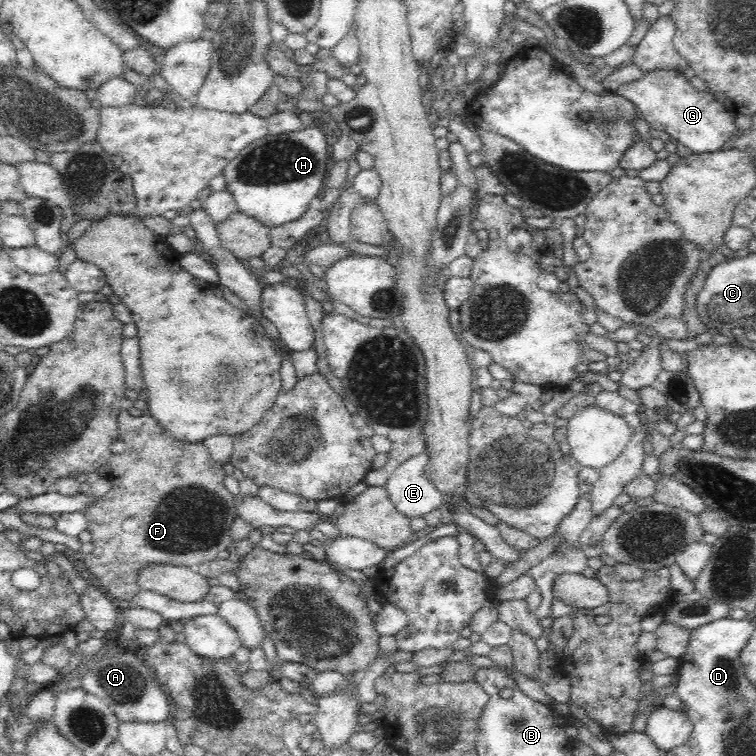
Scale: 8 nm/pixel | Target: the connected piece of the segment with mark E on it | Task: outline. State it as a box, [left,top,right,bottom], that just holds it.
[384,451,444,518]

